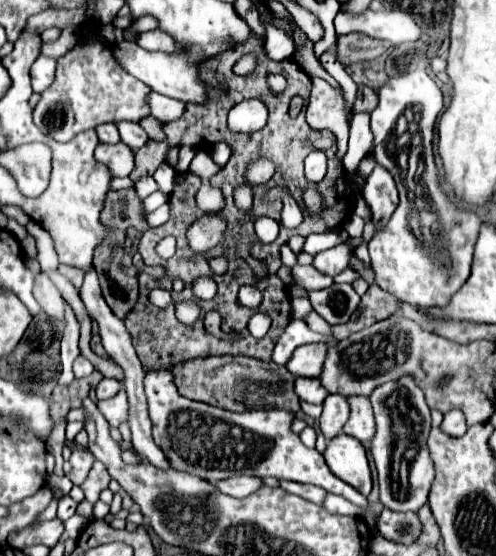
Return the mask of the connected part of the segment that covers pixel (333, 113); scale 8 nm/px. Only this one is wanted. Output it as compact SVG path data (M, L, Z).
M310 76L310 80L312 80L312 92L306 114L308 124L318 130L334 132L334 136L338 138L338 158L342 162L348 150L348 126L350 126L350 120L344 110L344 96L322 78Z

